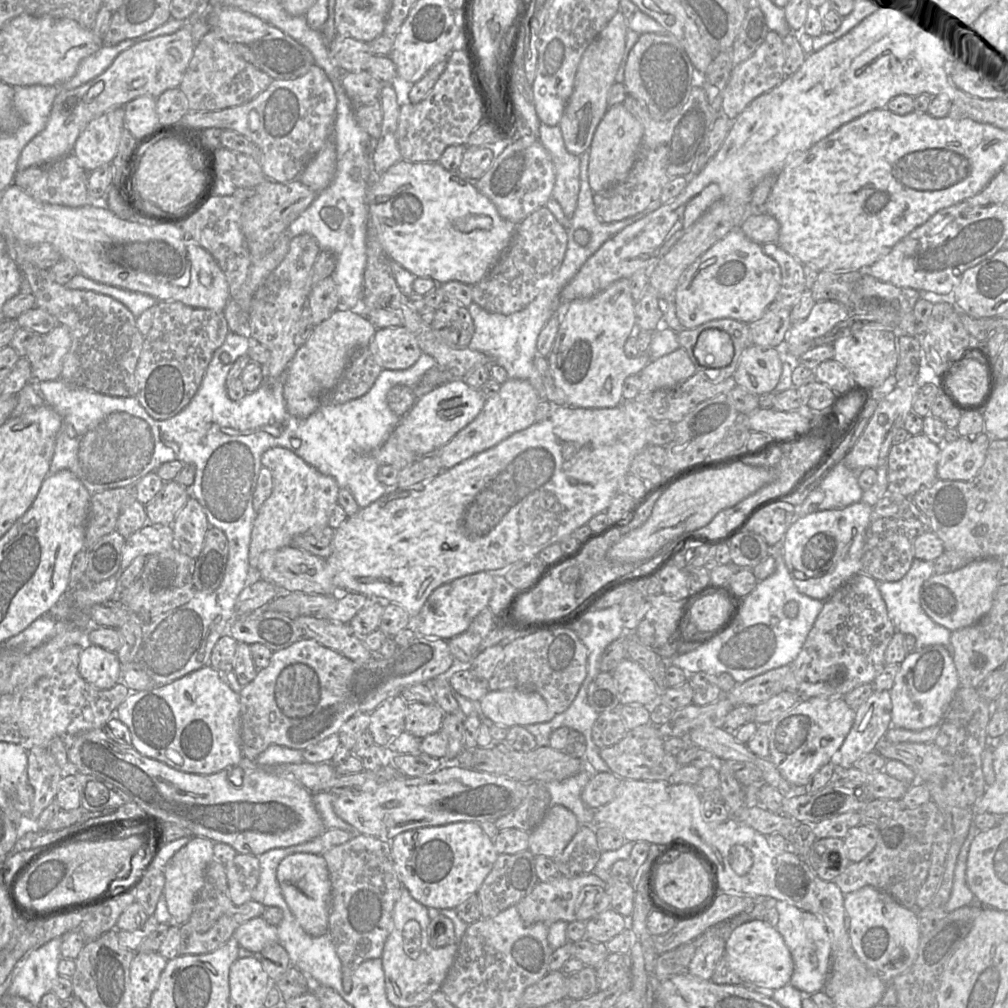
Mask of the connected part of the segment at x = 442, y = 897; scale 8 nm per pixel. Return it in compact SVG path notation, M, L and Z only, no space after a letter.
M477 822L408 830L395 836L390 844L394 869L402 886L431 911L454 909L470 895L477 894L498 856L493 841Z

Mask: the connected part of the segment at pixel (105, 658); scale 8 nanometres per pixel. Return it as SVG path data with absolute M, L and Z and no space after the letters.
M91 644L81 650L80 675L98 689L109 689L121 682L121 663L116 652Z

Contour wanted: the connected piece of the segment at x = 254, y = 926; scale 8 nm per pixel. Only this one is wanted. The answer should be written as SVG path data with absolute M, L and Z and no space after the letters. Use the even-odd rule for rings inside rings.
M256 917L240 924L232 937L246 950L260 953L267 945L278 941L277 926Z

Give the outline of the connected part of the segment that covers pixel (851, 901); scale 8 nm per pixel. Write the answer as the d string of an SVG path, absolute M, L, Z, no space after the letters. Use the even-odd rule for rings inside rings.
M872 886L844 895L844 908L849 919L848 934L859 959L878 978L890 983L914 963L921 938L916 909L902 906L891 895Z

